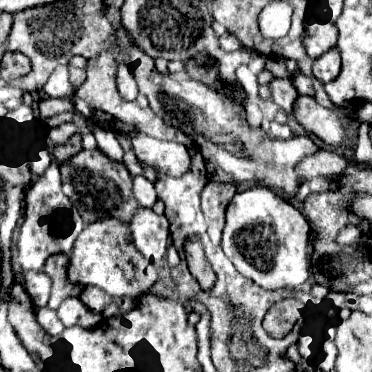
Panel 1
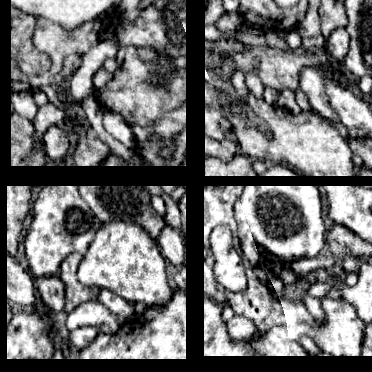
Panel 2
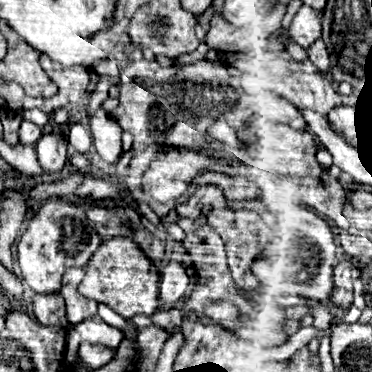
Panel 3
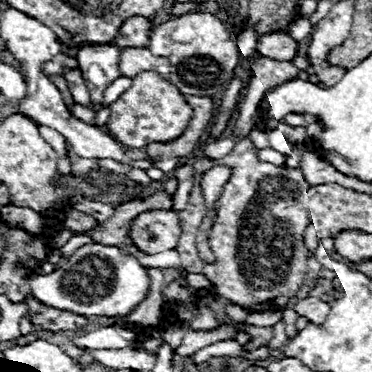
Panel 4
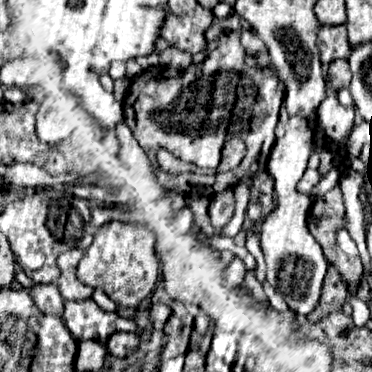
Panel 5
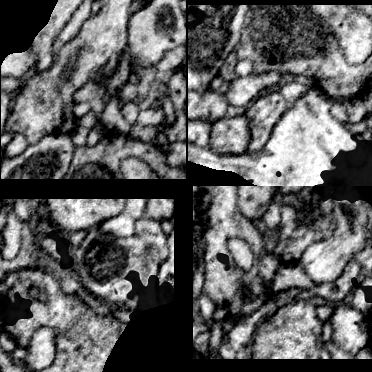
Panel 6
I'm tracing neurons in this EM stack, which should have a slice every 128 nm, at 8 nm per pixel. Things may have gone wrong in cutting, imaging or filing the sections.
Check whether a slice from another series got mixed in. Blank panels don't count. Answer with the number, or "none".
none

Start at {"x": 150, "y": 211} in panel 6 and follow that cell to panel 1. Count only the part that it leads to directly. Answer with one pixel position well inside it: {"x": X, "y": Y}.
{"x": 38, "y": 284}

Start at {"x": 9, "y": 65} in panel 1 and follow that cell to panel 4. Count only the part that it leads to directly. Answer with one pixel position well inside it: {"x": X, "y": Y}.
{"x": 364, "y": 38}

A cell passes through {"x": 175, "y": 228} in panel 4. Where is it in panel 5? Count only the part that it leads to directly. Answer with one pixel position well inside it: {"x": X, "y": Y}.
{"x": 222, "y": 207}

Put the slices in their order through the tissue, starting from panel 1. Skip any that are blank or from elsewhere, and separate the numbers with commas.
1, 2, 3, 4, 5, 6

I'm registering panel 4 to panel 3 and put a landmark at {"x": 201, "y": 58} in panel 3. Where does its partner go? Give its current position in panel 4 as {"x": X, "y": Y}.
{"x": 312, "y": 265}

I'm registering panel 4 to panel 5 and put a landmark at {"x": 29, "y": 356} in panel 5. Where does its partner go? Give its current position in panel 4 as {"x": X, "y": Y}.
{"x": 81, "y": 4}

